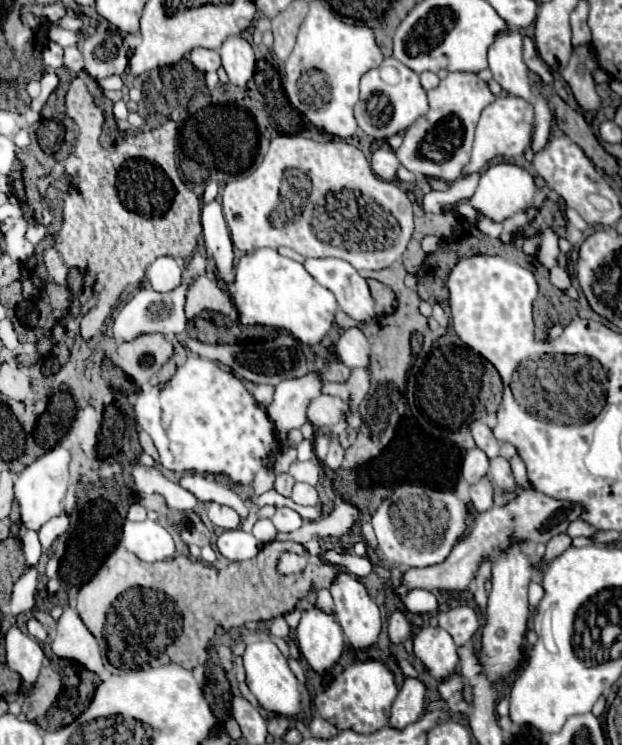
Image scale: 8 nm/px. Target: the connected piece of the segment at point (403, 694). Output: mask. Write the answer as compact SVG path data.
M406 679L390 709L390 727L404 729L416 723L424 713L426 687L420 679Z

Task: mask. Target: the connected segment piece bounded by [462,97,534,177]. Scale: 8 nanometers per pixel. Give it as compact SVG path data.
M498 97L490 107L482 111L482 117L478 121L474 149L468 165L464 165L462 175L474 175L484 171L488 165L492 165L498 157L512 159L524 153L524 149L532 143L532 131L534 131L534 109L532 103L526 103L524 99L510 99L510 97Z

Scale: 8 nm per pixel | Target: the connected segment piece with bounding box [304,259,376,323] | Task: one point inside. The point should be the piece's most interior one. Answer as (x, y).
(349, 287)

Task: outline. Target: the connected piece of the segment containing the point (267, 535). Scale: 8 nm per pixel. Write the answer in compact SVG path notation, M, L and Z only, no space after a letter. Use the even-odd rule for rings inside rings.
M260 519L260 521L256 521L256 525L252 529L252 535L260 543L266 543L266 541L270 541L276 535L276 527L274 527L274 523L270 519Z

